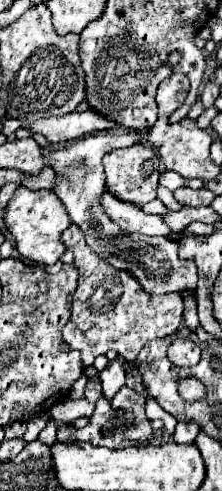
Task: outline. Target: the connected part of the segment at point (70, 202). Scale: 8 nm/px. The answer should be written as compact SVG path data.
M124 130L120 134L102 134L102 136L86 136L76 144L54 150L50 154L50 166L58 174L58 182L54 186L56 196L62 200L64 208L70 214L72 224L80 226L86 234L88 246L100 256L106 258L114 268L128 270L148 294L168 294L168 292L190 292L196 294L198 284L198 268L190 260L182 260L178 256L180 242L158 238L158 236L144 236L144 234L126 234L122 232L102 210L98 198L106 192L106 176L102 168L102 156L114 148L132 146L140 140L142 134L130 134Z

